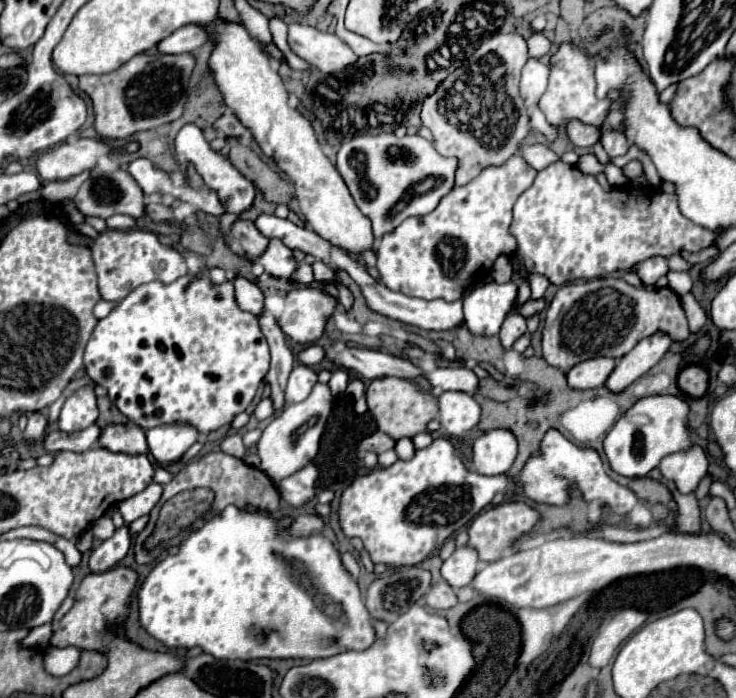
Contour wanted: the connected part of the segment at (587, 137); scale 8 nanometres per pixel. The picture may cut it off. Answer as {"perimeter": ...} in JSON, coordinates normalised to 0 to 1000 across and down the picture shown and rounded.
{"perimeter":[[[777,170],[769,179],[769,196],[783,211],[804,211],[815,199],[815,185],[807,182],[807,179],[796,179],[791,173]]]}

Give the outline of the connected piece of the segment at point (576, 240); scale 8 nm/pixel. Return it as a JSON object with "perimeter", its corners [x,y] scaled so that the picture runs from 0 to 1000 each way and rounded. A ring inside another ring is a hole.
{"perimeter":[[[755,231],[734,245],[726,256],[726,265],[707,279],[698,294],[698,317],[693,334],[704,345],[701,368],[709,371],[712,383],[720,391],[742,394],[753,408],[766,408],[777,400],[810,400],[842,385],[856,388],[880,368],[910,368],[913,362],[924,362],[924,357],[948,362],[965,354],[976,340],[973,331],[962,331],[935,317],[924,305],[916,277],[878,274],[864,279],[853,268],[832,271],[829,277],[823,277],[810,254],[796,251],[785,239],[769,236],[764,231]]]}

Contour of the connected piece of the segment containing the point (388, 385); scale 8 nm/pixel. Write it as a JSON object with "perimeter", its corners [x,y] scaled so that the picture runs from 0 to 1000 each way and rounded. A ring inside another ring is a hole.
{"perimeter":[[[519,540],[508,543],[503,554],[497,557],[500,569],[500,586],[514,609],[516,617],[530,623],[533,629],[557,626],[565,620],[579,617],[582,603],[595,597],[595,574],[587,563],[571,560],[557,543],[541,543],[541,540]]]}

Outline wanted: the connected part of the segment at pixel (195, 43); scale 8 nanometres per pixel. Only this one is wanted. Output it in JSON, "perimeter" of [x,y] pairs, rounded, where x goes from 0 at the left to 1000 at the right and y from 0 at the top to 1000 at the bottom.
{"perimeter":[[[253,36],[245,39],[239,47],[234,47],[231,53],[220,56],[212,64],[212,73],[217,79],[245,79],[245,76],[261,76],[269,67],[274,67],[283,59],[280,42],[272,36]]]}

